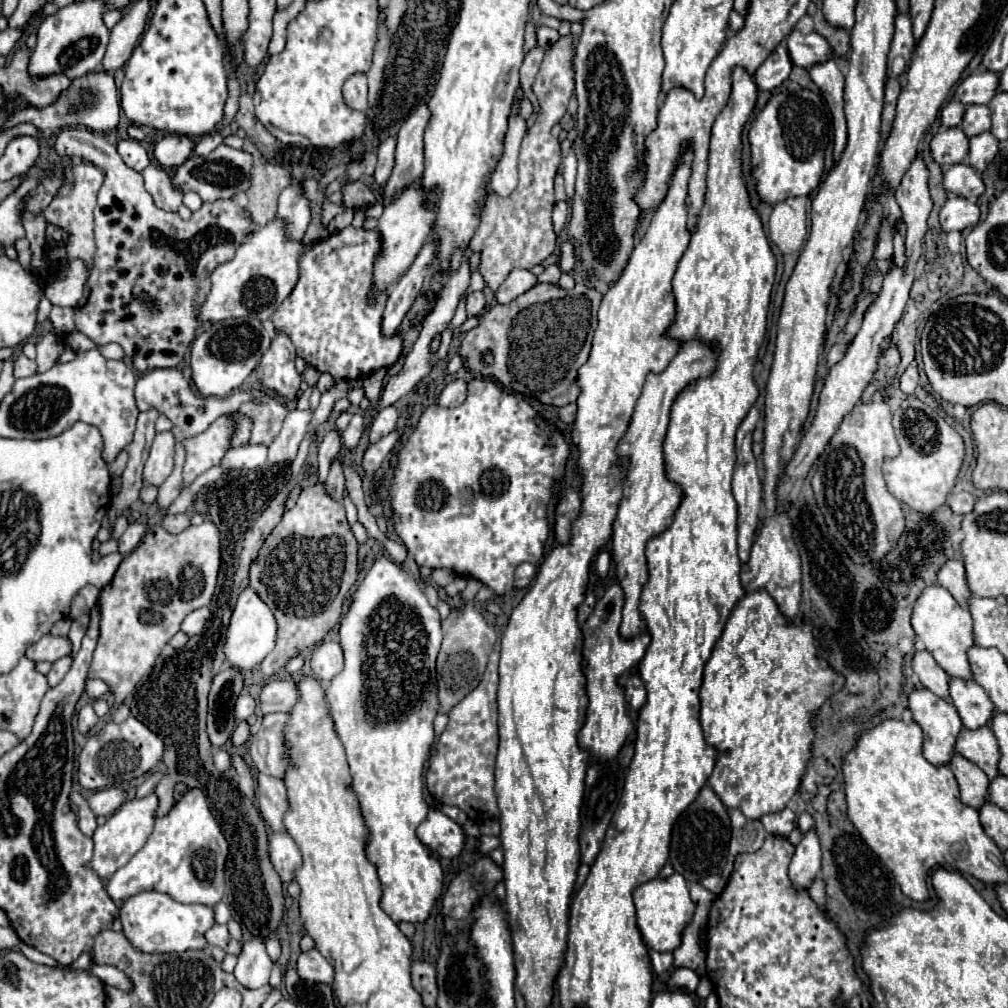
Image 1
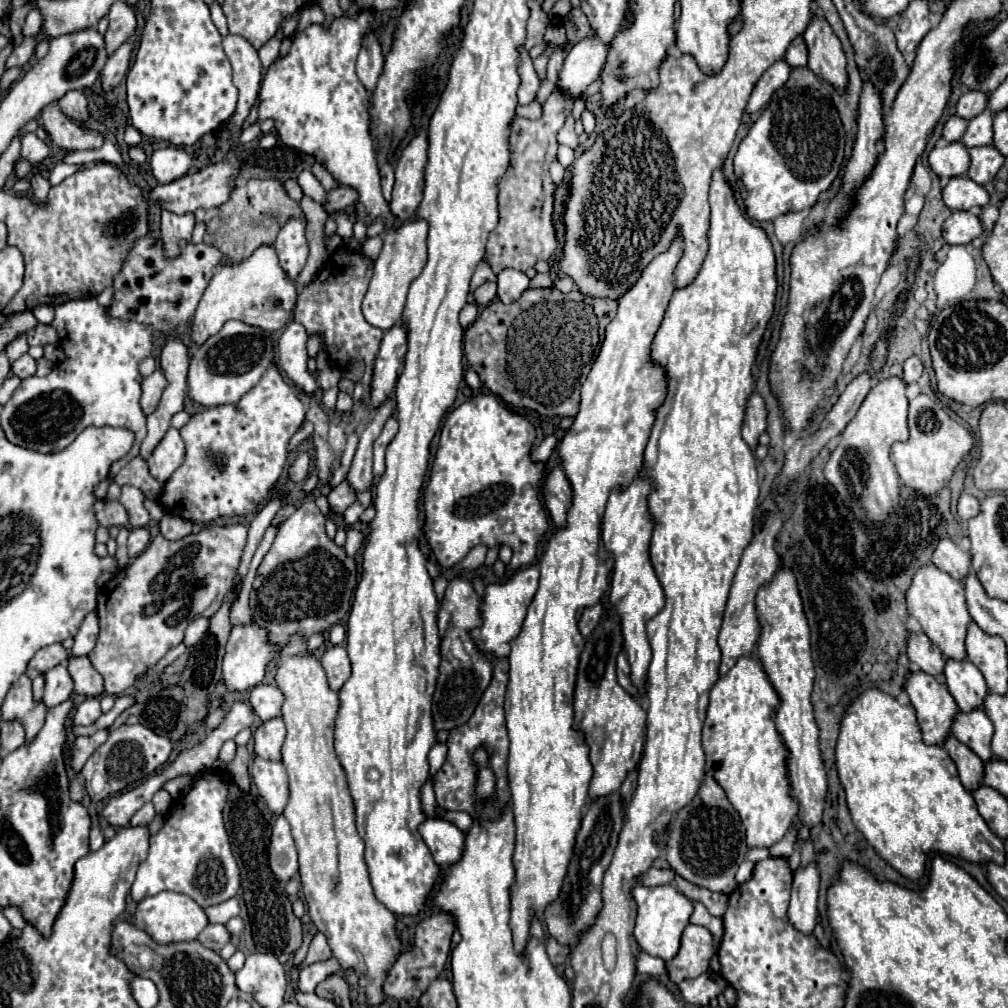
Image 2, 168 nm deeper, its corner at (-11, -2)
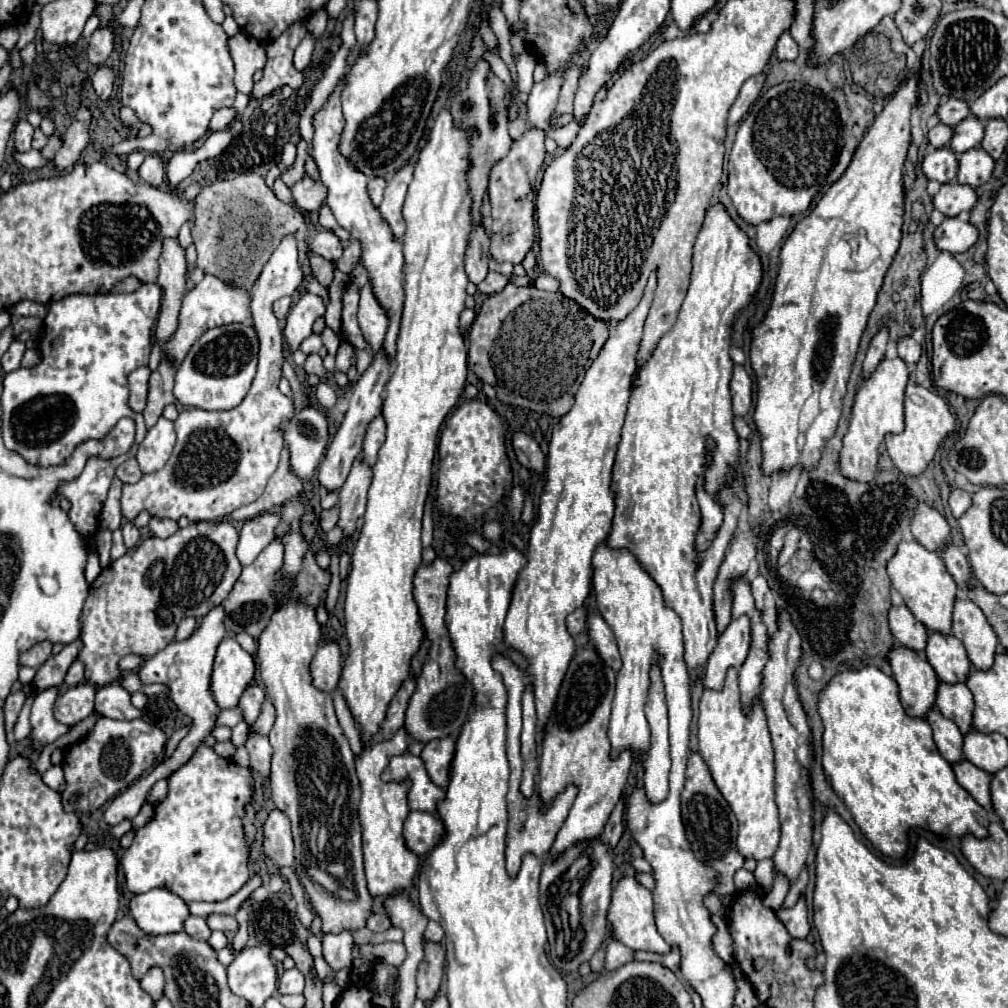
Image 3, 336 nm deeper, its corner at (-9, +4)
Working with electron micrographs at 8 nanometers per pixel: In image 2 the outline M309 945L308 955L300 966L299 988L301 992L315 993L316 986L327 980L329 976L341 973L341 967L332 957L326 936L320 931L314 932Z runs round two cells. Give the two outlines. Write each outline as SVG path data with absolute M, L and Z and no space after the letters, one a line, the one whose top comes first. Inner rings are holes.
M320 931L314 932L313 935L314 937L311 940L312 942L310 942L309 951L307 952L308 955L305 957L300 967L328 960L328 958L332 957L332 952L330 947L328 947L326 936Z
M334 957L321 962L300 967L299 988L301 992L315 993L316 986L327 980L329 976L341 973L341 967Z

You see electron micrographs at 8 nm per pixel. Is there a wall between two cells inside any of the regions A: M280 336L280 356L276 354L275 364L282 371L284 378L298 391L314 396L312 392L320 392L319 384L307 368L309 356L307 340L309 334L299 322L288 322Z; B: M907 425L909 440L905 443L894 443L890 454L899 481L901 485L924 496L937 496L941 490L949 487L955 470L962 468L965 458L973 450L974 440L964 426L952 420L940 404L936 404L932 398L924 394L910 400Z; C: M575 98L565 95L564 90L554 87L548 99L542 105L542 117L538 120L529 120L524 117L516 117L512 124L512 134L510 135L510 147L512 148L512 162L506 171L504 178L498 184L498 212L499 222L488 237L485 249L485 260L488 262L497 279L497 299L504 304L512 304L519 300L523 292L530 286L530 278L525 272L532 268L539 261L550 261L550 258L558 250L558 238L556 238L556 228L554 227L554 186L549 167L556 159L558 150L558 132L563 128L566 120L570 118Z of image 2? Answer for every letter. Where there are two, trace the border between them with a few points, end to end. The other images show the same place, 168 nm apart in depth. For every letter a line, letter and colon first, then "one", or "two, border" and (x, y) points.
A: one
B: one
C: two, border (524, 272), (514, 268), (504, 268), (496, 274)

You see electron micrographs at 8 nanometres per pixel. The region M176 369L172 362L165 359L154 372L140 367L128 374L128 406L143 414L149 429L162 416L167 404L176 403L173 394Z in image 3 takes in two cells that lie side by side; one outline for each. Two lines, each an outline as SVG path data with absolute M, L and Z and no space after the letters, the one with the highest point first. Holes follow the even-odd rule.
M167 359L160 363L158 369L151 372L148 379L148 399L143 414L146 427L149 429L162 416L167 404L176 403L173 394L177 367Z
M140 367L128 374L128 406L134 412L142 413L148 399L148 379L151 371L147 367Z

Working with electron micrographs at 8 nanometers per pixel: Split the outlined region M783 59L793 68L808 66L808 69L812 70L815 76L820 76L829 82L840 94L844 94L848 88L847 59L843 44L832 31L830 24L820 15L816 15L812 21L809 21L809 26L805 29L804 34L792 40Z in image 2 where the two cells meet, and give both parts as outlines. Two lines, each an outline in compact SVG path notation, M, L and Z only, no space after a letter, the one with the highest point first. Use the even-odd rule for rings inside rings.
M816 15L801 36L808 47L808 69L829 82L838 93L844 94L849 83L847 59L843 44L830 24Z
M797 36L792 40L783 59L786 60L790 66L793 66L793 68L806 67L808 65L808 47L806 47L802 36Z

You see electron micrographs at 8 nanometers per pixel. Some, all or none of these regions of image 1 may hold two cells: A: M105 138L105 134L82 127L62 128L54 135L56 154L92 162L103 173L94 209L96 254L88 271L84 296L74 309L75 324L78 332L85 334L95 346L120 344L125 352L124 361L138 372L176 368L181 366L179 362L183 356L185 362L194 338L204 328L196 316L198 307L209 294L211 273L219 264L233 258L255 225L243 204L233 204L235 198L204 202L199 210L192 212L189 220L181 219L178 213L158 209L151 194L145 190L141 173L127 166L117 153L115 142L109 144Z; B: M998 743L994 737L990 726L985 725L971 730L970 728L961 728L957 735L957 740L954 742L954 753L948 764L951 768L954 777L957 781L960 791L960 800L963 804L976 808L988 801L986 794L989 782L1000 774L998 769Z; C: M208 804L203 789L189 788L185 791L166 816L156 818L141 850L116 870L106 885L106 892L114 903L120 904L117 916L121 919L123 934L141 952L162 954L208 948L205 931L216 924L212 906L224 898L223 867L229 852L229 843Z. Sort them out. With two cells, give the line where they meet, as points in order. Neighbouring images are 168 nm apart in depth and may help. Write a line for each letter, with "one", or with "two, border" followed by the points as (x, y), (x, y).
A: one
B: two, border (954, 751), (972, 761), (989, 781)
C: two, border (120, 904), (139, 891), (156, 890), (178, 901), (203, 903), (211, 907)

